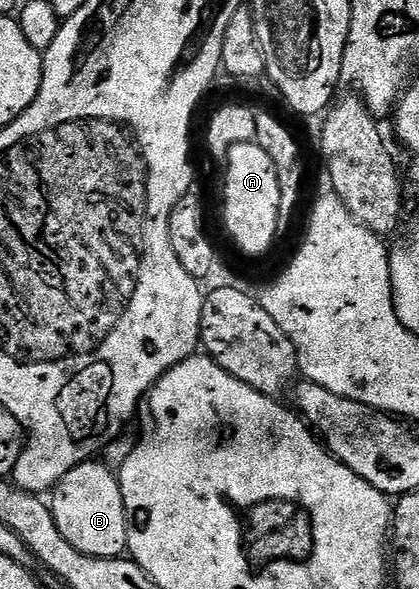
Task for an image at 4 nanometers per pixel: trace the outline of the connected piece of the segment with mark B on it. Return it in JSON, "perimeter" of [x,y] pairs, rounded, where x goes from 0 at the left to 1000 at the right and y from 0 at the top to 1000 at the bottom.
{"perimeter":[[[236,779],[198,783],[131,823],[117,844],[136,902],[215,946],[294,946],[303,939],[308,879],[277,798]]]}

